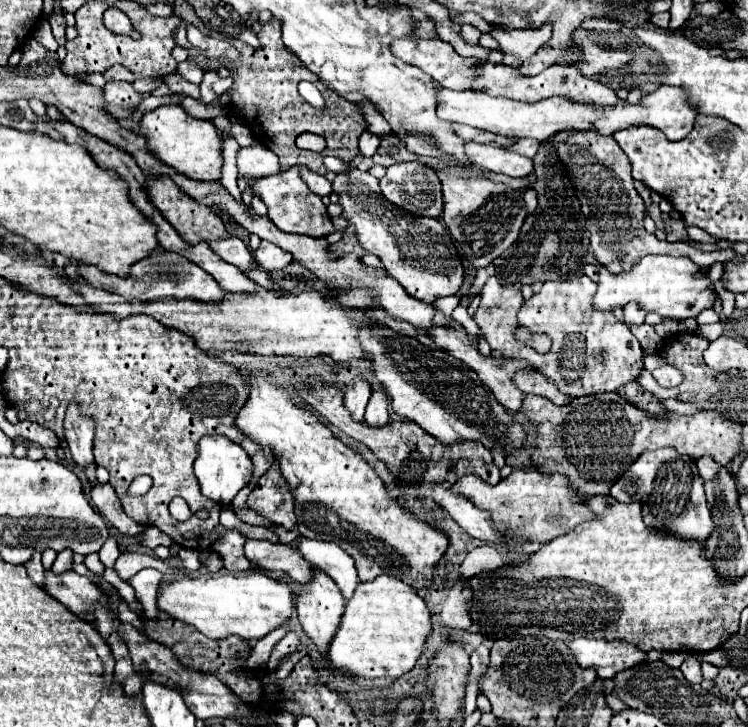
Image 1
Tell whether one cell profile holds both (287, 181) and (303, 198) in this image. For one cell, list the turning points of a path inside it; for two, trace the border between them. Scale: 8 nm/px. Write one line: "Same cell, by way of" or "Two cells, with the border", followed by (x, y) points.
Same cell, by way of (299, 188)

